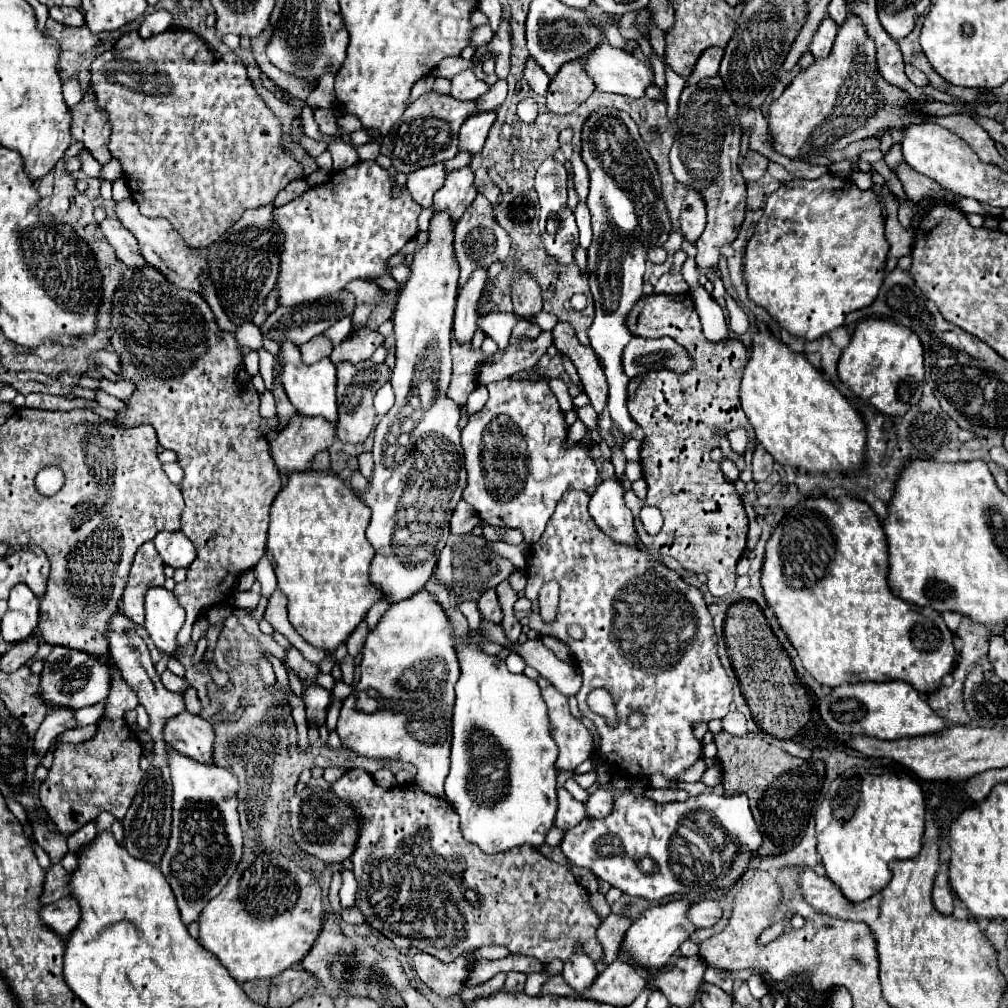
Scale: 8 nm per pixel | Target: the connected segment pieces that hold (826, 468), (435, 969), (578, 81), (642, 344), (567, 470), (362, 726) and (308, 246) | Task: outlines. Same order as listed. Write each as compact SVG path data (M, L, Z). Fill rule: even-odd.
M757 331L757 333L753 333L751 357L749 357L747 365L745 365L745 375L743 375L743 381L741 381L741 393L739 393L739 397L741 397L743 411L745 411L749 423L751 423L751 427L753 427L753 431L755 431L757 441L759 441L759 443L773 455L773 459L779 461L783 467L793 465L795 469L807 471L807 473L831 473L831 471L835 471L835 469L837 469L839 473L851 473L853 469L859 469L859 467L863 465L863 459L865 459L865 423L863 423L863 419L859 417L859 413L851 407L851 403L849 403L829 381L823 379L823 373L821 373L819 369L815 369L815 367L807 361L807 357L805 357L803 353L791 351L783 341L773 339L773 335L767 333L767 331Z
M415 951L413 953L413 967L419 975L419 979L439 997L449 999L453 995L457 995L461 991L461 987L465 985L465 981L469 979L469 969L473 967L473 951L467 953L467 969L453 969L451 965L441 963L439 959L423 953L423 951Z
M571 61L551 79L547 91L547 107L553 113L573 113L595 91L593 79L585 73L581 61Z
M633 337L625 347L625 353L621 355L621 365L625 369L625 375L631 379L661 367L683 373L691 369L691 359L685 353L685 349L669 337L661 339Z
M549 377L539 381L501 379L489 383L489 401L469 417L461 433L469 475L463 499L473 505L487 525L521 529L529 545L541 537L557 501L569 487L587 491L599 477L589 447L565 447L565 413L559 409L547 381Z
M427 591L389 607L379 625L367 635L361 661L361 679L355 691L343 701L337 733L353 753L373 759L395 759L413 763L419 769L419 785L425 793L443 795L443 781L449 773L451 755L451 719L455 701L455 683L459 679L459 661L449 617L441 603Z
M359 161L349 169L335 171L327 183L311 187L291 203L277 207L273 217L285 233L279 269L279 305L313 303L319 297L343 291L353 279L389 271L385 261L415 237L419 213L421 205L409 197L407 189L401 195L393 195L389 171L375 161Z

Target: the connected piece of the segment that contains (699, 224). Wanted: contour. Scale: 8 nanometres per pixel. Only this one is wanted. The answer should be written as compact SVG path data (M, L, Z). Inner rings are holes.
M689 189L687 197L683 199L679 225L681 225L681 233L683 233L685 241L691 241L691 243L703 233L703 227L705 227L705 199L695 189Z

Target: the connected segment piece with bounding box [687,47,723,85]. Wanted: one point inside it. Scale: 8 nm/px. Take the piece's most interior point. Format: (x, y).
(708, 64)

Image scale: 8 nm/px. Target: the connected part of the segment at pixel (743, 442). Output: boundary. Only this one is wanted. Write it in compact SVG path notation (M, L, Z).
M739 427L735 431L729 433L729 443L731 443L731 451L737 453L737 455L743 455L745 453L745 447L747 447L747 429L745 427Z

